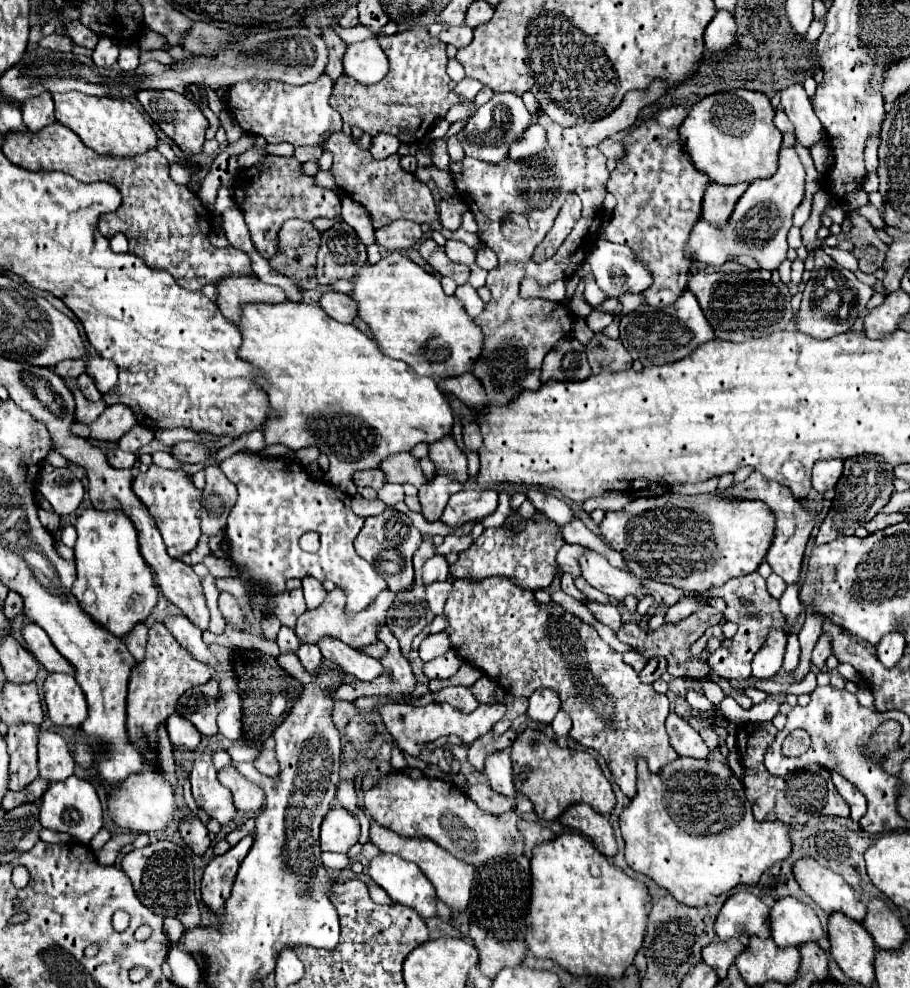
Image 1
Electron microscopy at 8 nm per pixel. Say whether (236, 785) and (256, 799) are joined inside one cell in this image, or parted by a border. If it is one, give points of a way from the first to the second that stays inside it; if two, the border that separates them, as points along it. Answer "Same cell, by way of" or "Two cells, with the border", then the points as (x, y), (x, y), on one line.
Same cell, by way of (247, 791)

